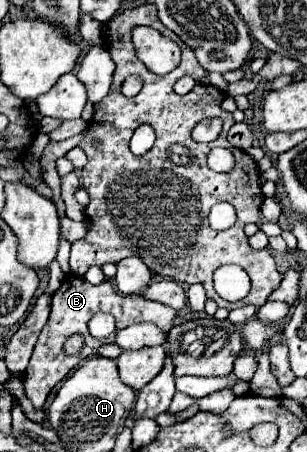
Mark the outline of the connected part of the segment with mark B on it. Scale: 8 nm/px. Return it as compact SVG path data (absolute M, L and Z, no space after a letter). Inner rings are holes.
M67 275L61 283L61 287L53 293L53 311L49 315L49 321L47 325L43 327L39 339L37 339L37 345L33 349L33 355L31 355L31 361L23 373L23 385L25 385L25 395L31 399L33 407L35 409L41 409L49 391L69 373L73 371L81 361L97 355L97 349L105 343L113 343L115 337L109 335L105 339L97 339L89 333L87 329L87 323L89 319L99 313L99 311L107 311L115 317L117 321L117 329L123 329L123 327L129 327L133 323L153 323L157 325L163 333L167 333L173 323L175 323L175 315L177 311L163 305L163 303L157 303L157 301L151 301L151 299L145 299L143 295L121 295L115 291L113 283L109 279L105 279L103 283L99 285L91 285L89 281L85 281L83 277L79 275ZM73 333L81 333L85 337L85 347L79 351L79 355L65 355L63 353L63 341L65 337L73 335Z

